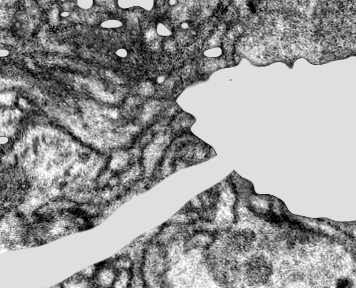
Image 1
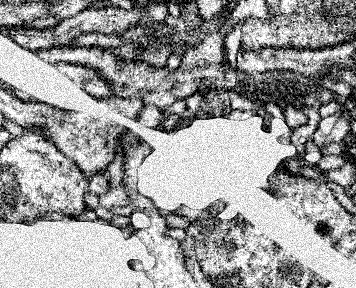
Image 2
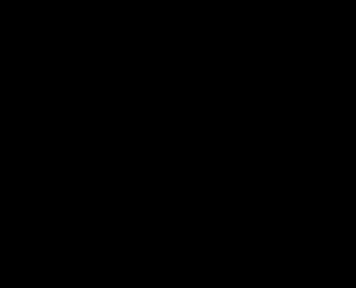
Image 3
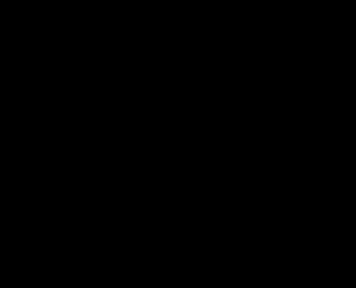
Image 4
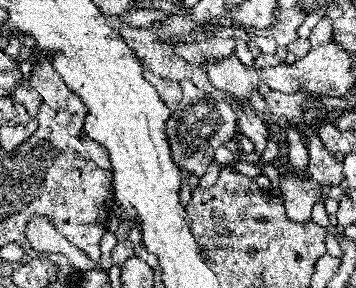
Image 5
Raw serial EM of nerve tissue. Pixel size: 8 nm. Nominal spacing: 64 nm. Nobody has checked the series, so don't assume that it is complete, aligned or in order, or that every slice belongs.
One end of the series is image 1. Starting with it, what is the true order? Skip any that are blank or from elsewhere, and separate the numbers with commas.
1, 2, 5

